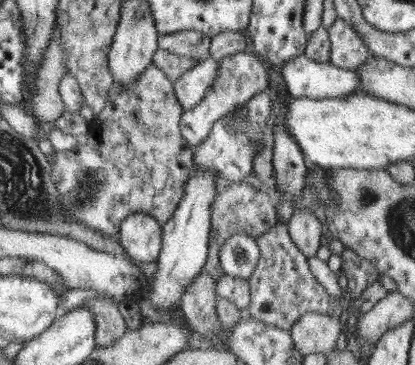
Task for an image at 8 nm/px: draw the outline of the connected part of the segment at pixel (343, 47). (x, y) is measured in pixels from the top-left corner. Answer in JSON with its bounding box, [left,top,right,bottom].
[328,19,376,71]

